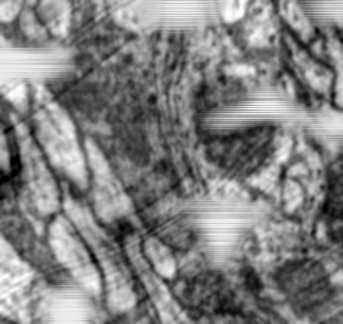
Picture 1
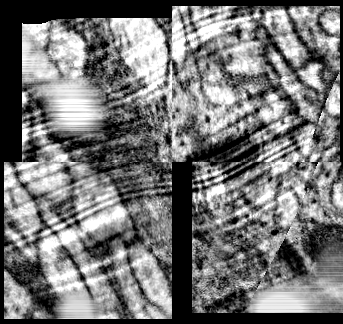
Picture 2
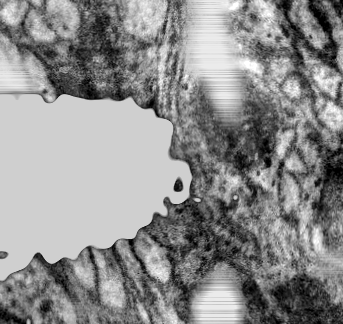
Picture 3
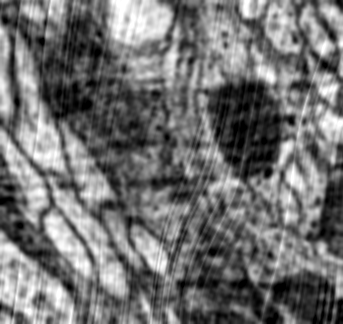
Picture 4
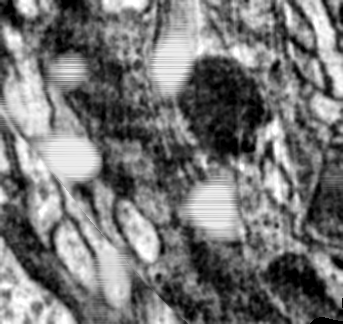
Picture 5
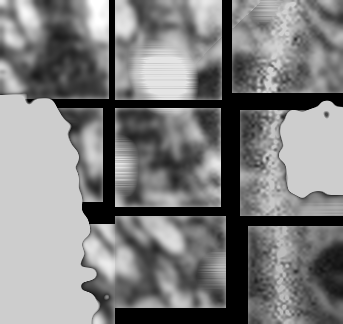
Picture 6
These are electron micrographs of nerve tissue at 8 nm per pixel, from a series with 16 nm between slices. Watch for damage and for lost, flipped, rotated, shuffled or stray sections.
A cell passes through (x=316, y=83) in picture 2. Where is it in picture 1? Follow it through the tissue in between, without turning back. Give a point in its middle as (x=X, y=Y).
(x=317, y=48)

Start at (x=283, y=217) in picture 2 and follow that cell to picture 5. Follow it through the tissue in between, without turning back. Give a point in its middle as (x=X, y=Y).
(x=277, y=186)

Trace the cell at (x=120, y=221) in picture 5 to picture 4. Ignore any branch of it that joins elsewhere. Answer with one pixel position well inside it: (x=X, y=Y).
(x=152, y=249)

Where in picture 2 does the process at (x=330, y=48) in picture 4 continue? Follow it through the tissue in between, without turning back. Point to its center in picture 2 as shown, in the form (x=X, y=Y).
(x=276, y=22)

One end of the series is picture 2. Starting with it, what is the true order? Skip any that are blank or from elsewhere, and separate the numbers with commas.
2, 1, 3, 4, 6, 5

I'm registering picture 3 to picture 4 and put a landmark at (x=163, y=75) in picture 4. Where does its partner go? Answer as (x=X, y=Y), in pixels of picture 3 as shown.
(x=158, y=71)

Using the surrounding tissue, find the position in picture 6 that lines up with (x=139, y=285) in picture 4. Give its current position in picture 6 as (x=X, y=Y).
(x=156, y=269)

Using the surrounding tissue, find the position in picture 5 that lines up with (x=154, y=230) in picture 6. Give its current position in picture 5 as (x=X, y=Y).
(x=133, y=235)

